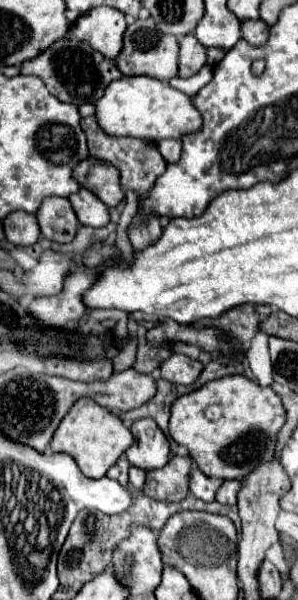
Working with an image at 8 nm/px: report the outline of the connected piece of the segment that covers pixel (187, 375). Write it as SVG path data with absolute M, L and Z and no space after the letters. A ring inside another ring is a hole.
M172 353L166 361L162 361L160 365L160 375L162 379L170 381L170 383L182 383L182 385L192 385L198 375L202 373L204 365L200 361L194 361L186 355L180 353Z

